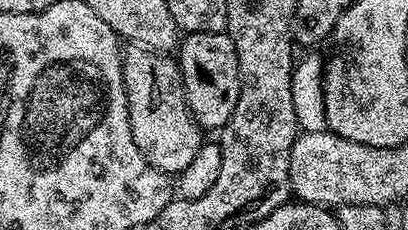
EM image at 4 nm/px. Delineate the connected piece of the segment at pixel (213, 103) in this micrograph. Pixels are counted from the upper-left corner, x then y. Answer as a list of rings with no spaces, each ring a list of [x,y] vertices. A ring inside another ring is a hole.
[[[196,32],[186,34],[176,50],[176,61],[182,69],[182,87],[186,93],[186,103],[194,121],[203,131],[221,131],[228,124],[240,96],[240,68],[236,48],[229,34],[223,32]]]

